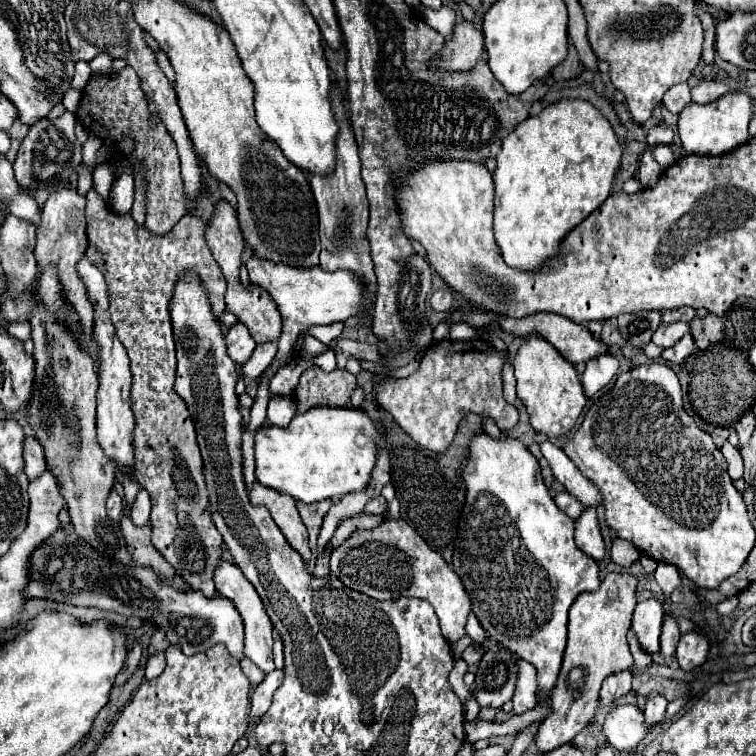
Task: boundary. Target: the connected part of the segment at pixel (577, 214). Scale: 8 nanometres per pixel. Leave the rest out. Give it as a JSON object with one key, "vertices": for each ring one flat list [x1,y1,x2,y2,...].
{"vertices":[[562,99,544,107,540,115,522,121,504,139,502,149,496,157,498,165,494,171,494,235,498,247,502,249,506,265,532,271,538,269,548,257,554,257,564,235,606,201,612,191,616,173,622,167,622,159,624,145,618,141,608,119,588,101]]}

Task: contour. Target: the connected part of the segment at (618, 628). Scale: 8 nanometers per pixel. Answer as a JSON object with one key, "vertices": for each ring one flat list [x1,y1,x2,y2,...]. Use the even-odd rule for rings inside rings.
{"vertices":[[608,573,596,591,592,591,592,593,584,591,572,603,570,615,568,615,568,645,564,651,564,661,562,661,562,669,558,675,558,685,554,687,554,693,550,699,552,715,540,723,538,733,536,733,536,747,540,753,548,753,548,751,554,751,554,749,570,743,590,723,590,719,596,711,596,705,598,705,598,693,600,693,602,681,612,673,632,669,634,661,630,655,626,635,630,629,632,611,636,607,636,597,634,597,636,583,638,583,636,577,632,577,628,573]]}

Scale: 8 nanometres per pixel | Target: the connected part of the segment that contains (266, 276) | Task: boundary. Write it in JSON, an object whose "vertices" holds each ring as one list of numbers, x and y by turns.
{"vertices":[[256,257,246,263,246,269,250,273,250,281,262,287,272,297,282,315,282,335,278,339,278,353,272,365,268,367,268,371,274,373,292,361,292,351,298,341,298,335,306,333,314,325,332,325,336,321,346,321,348,317,356,317,370,309,370,305,366,303,366,285,352,271,338,269,328,273,320,267,294,269,288,265,274,265,272,261,262,261]]}

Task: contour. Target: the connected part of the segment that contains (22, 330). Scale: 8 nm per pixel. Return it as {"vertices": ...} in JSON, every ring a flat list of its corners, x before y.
{"vertices":[[8,323,8,333,20,339,22,343,26,343,30,339,30,325,28,323]]}

